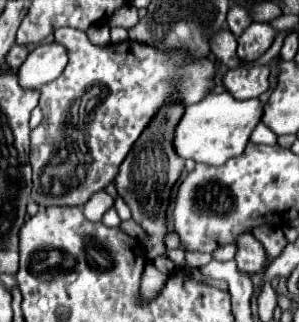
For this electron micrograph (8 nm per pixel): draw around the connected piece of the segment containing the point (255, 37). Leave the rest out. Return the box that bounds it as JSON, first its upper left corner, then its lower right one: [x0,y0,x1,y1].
[237,22,277,62]

